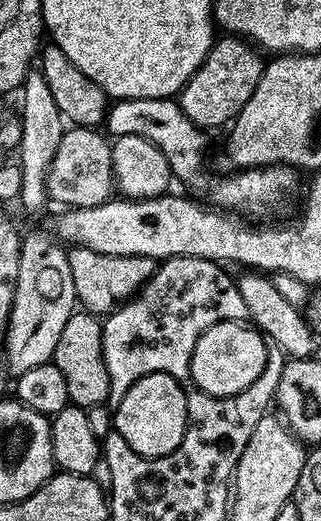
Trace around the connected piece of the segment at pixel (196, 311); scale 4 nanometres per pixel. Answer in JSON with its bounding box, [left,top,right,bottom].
[103,256,248,408]

